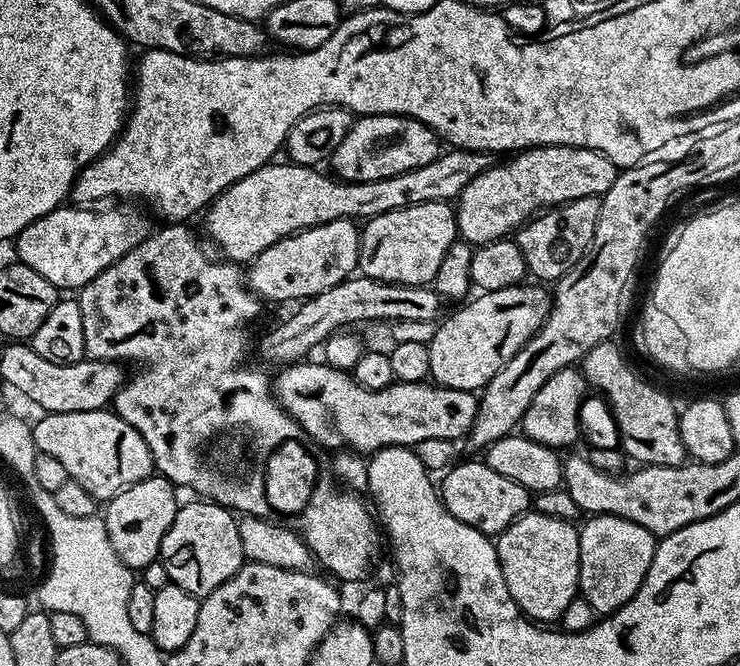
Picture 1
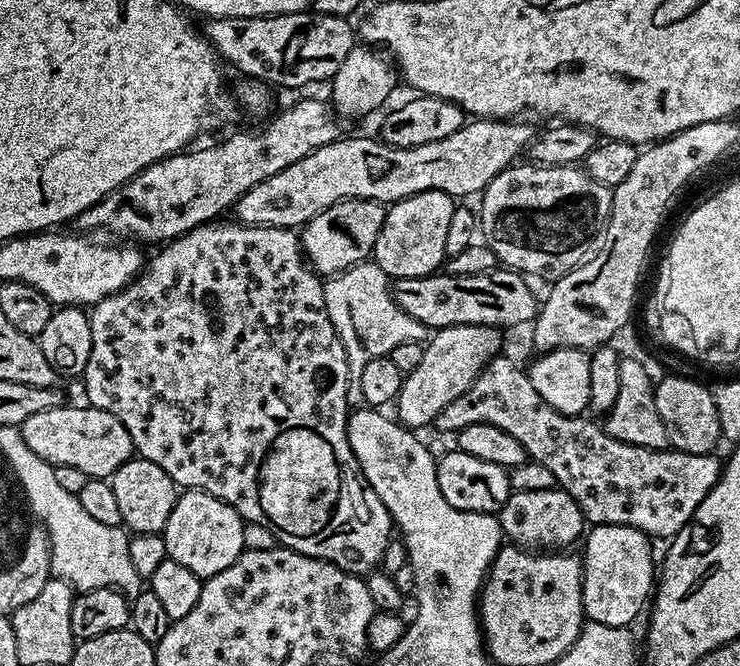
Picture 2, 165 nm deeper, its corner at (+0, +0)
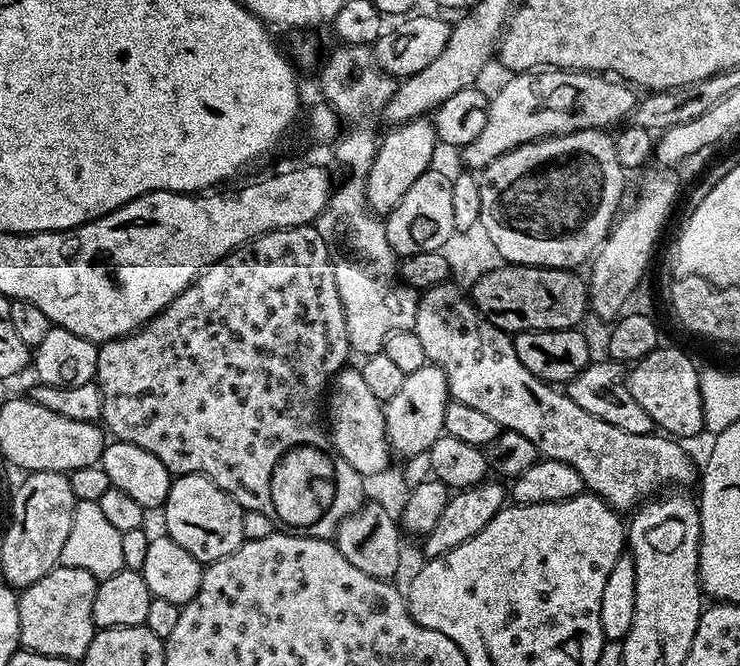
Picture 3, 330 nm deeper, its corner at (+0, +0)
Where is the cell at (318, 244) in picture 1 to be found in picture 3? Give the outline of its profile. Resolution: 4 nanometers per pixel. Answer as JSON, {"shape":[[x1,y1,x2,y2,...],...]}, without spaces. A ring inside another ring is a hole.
{"shape":[[421,118,405,124,397,124,379,141,376,157,370,166,364,185,366,186,366,202,377,216,387,217,389,212,402,202,402,194,418,182,424,172,433,167,432,155,438,149,436,126,431,119]]}

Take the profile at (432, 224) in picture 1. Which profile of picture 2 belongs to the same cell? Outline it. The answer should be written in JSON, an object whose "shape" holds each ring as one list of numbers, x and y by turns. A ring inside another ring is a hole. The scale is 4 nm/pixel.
{"shape":[[430,190,422,194,407,196,405,200,398,200,384,213,384,225,378,234,374,263,378,265,389,278,405,280,406,278,418,278,419,276,431,276,436,268,445,263,446,257,446,233,450,227,450,214,454,214,457,205,453,197,438,190]]}

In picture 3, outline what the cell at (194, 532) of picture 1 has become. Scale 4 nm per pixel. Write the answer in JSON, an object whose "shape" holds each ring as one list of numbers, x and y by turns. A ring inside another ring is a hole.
{"shape":[[178,476,170,486,170,494,166,498,162,515,164,515,163,531,182,550,194,554,194,558,207,566,218,558,226,558,245,539,242,534,242,518,245,509,236,503,236,499,228,496,210,478,205,476]]}

